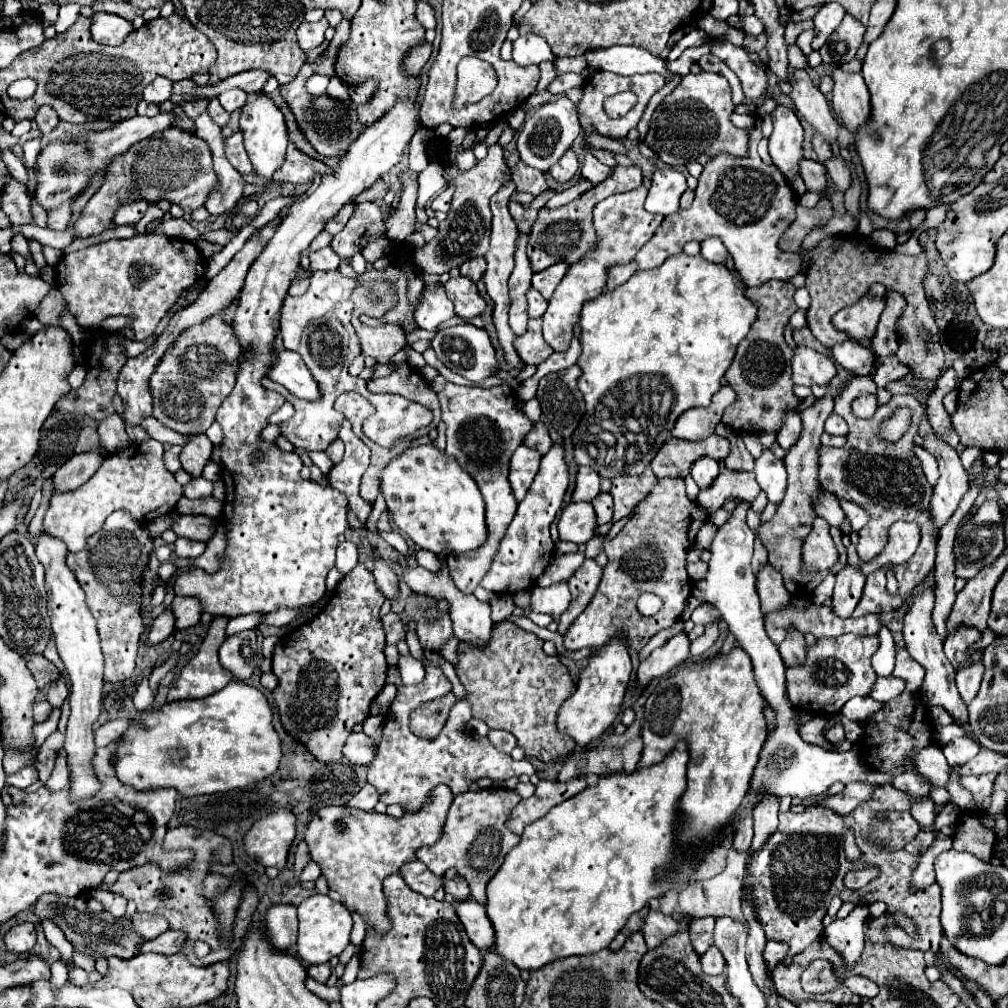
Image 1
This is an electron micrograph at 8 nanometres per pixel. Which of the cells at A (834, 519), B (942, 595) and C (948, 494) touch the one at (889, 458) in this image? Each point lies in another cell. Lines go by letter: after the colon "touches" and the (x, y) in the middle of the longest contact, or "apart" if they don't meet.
A: touches (832, 493)
B: touches (936, 548)
C: touches (930, 510)

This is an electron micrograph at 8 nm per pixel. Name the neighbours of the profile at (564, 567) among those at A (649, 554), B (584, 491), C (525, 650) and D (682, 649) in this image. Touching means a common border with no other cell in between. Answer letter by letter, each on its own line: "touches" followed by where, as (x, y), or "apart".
A: apart
B: apart
C: apart
D: apart

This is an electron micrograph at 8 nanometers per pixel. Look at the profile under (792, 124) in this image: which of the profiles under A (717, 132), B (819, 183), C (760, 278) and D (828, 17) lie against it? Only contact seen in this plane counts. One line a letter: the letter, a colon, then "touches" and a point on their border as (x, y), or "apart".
A: apart
B: touches (798, 164)
C: touches (780, 171)
D: apart

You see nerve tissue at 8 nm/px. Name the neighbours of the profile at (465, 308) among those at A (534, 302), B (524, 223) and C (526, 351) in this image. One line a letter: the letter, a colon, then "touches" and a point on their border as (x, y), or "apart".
A: apart
B: apart
C: apart

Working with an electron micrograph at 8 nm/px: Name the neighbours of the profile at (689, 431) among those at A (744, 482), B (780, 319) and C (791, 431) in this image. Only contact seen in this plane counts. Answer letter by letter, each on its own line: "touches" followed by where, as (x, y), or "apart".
A: apart
B: touches (732, 402)
C: apart

